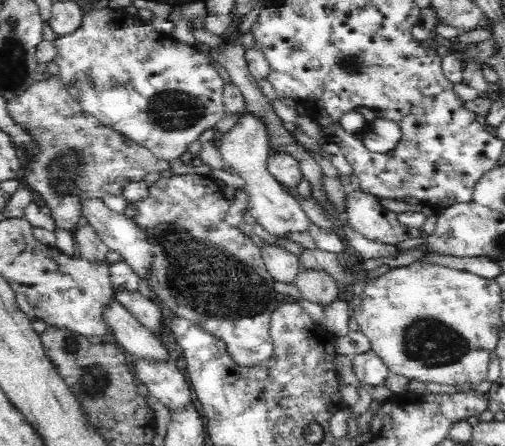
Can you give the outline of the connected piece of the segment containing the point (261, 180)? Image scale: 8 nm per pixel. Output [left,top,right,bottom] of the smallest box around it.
[216,114,311,237]

